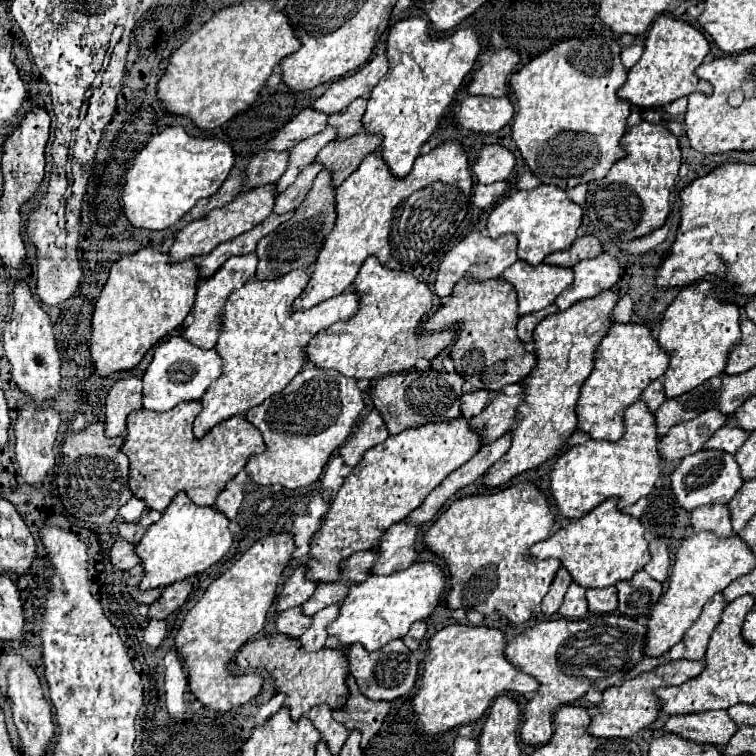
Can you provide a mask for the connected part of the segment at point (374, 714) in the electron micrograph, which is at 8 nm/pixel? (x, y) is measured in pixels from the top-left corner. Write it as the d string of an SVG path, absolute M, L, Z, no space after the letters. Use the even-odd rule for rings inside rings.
M348 676L346 684L350 688L350 696L346 700L346 706L334 712L334 718L338 722L344 722L344 726L348 726L348 730L358 728L362 732L362 748L364 748L368 744L368 740L380 730L382 720L390 710L390 702L368 700L360 692L354 676Z

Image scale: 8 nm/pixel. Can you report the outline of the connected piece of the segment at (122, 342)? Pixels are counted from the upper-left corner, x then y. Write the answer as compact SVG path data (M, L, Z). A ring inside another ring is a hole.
M146 246L138 252L124 256L122 260L114 262L110 268L110 276L106 286L100 292L100 298L94 306L94 318L92 318L92 338L90 338L90 354L96 364L96 370L100 376L108 376L118 370L130 370L134 368L142 356L166 334L182 326L184 318L192 310L196 288L198 288L200 272L196 266L196 258L188 258L184 262L170 262L168 252L162 252L160 246Z

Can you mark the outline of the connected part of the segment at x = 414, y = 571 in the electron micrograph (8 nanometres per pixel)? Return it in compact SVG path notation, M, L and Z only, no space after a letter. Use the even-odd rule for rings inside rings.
M416 562L390 576L372 574L352 586L350 594L340 604L340 616L328 626L328 632L338 636L344 646L360 642L368 650L378 650L396 638L404 638L416 620L426 620L446 598L448 580L446 570L434 562Z

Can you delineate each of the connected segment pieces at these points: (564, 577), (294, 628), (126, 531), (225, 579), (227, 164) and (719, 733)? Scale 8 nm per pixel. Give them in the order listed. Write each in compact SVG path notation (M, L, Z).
M560 568L558 574L556 574L556 578L554 578L554 582L552 582L552 586L550 586L550 592L544 596L544 600L540 604L540 608L542 608L544 614L556 614L558 612L558 608L560 608L560 604L564 600L564 594L566 594L566 590L570 586L570 582L572 582L572 576L568 572L564 572L564 568Z
M294 606L280 612L276 620L278 632L294 636L294 638L300 638L310 628L310 624L312 624L312 618L302 612L302 606Z
M122 522L122 524L118 526L118 532L120 532L120 536L122 536L124 540L136 544L136 542L140 542L142 536L146 534L146 528L140 526L140 524L136 524L136 522Z
M290 532L264 536L252 548L248 548L228 572L218 576L186 614L176 636L176 648L188 668L190 690L204 702L204 706L226 712L260 694L264 684L262 674L238 672L234 668L234 658L242 644L264 628L268 610L276 600L282 572L292 560L294 550L296 544Z
M166 126L136 156L126 174L124 212L138 228L164 230L174 226L200 198L212 196L234 166L234 150L218 138L196 138L184 126Z
M708 710L700 714L672 714L666 718L664 732L676 732L696 742L710 742L724 746L736 732L736 724L726 710Z

